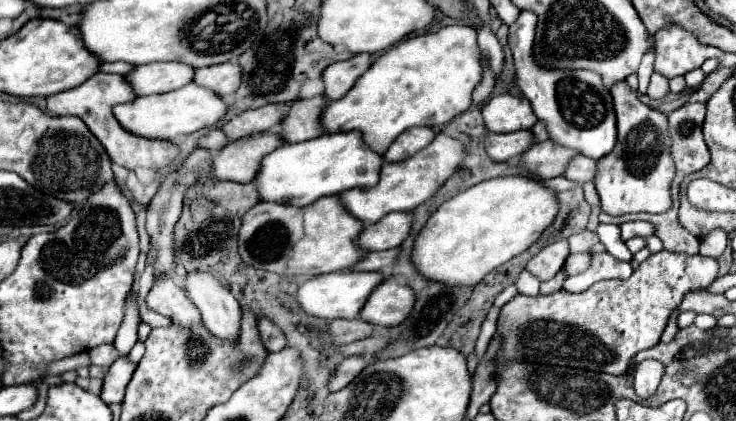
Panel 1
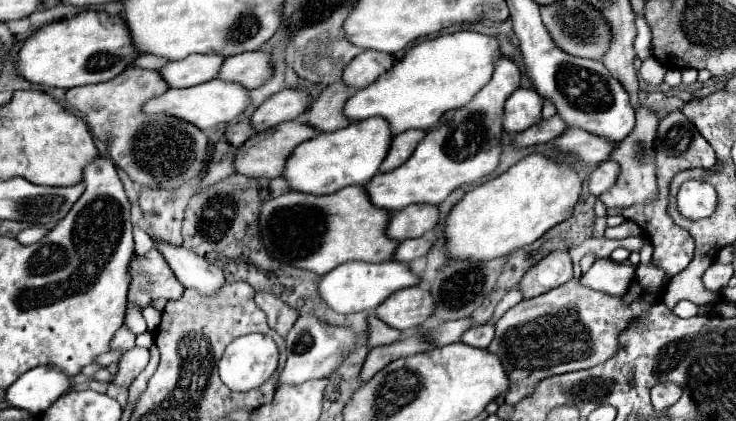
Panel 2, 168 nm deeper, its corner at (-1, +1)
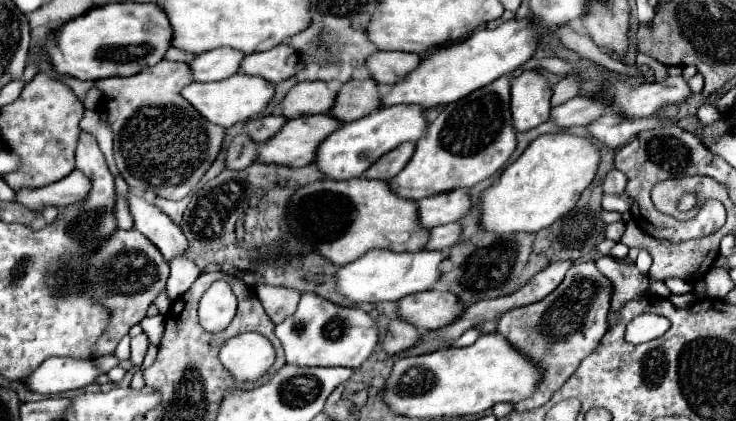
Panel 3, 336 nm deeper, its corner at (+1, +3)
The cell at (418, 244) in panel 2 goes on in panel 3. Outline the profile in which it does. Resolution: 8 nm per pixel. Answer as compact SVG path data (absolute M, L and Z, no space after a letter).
M447 223L447 225L439 225L431 229L431 237L427 243L427 249L439 249L445 251L449 247L453 247L461 237L461 223Z

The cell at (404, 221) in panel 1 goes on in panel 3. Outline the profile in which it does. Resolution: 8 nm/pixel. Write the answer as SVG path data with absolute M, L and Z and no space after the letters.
M467 189L447 191L445 195L433 195L419 201L419 219L423 227L431 229L437 225L459 221L471 209L471 197Z

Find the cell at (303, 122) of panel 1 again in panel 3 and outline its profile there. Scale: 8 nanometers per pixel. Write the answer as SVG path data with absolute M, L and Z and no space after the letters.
M351 79L341 87L329 115L347 123L347 121L361 119L379 107L381 107L381 91L377 81Z

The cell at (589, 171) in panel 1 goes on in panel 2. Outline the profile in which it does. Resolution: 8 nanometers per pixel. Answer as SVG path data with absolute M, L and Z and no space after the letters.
M603 161L603 163L599 163L591 173L589 173L589 189L591 189L591 193L597 197L597 195L601 195L603 191L607 191L613 183L615 183L615 179L617 179L617 175L619 175L619 165L615 163L615 161Z

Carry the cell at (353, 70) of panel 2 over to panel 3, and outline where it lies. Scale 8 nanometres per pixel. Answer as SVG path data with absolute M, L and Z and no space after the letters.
M377 51L367 59L367 69L379 85L395 85L405 79L419 63L421 57L417 53Z

